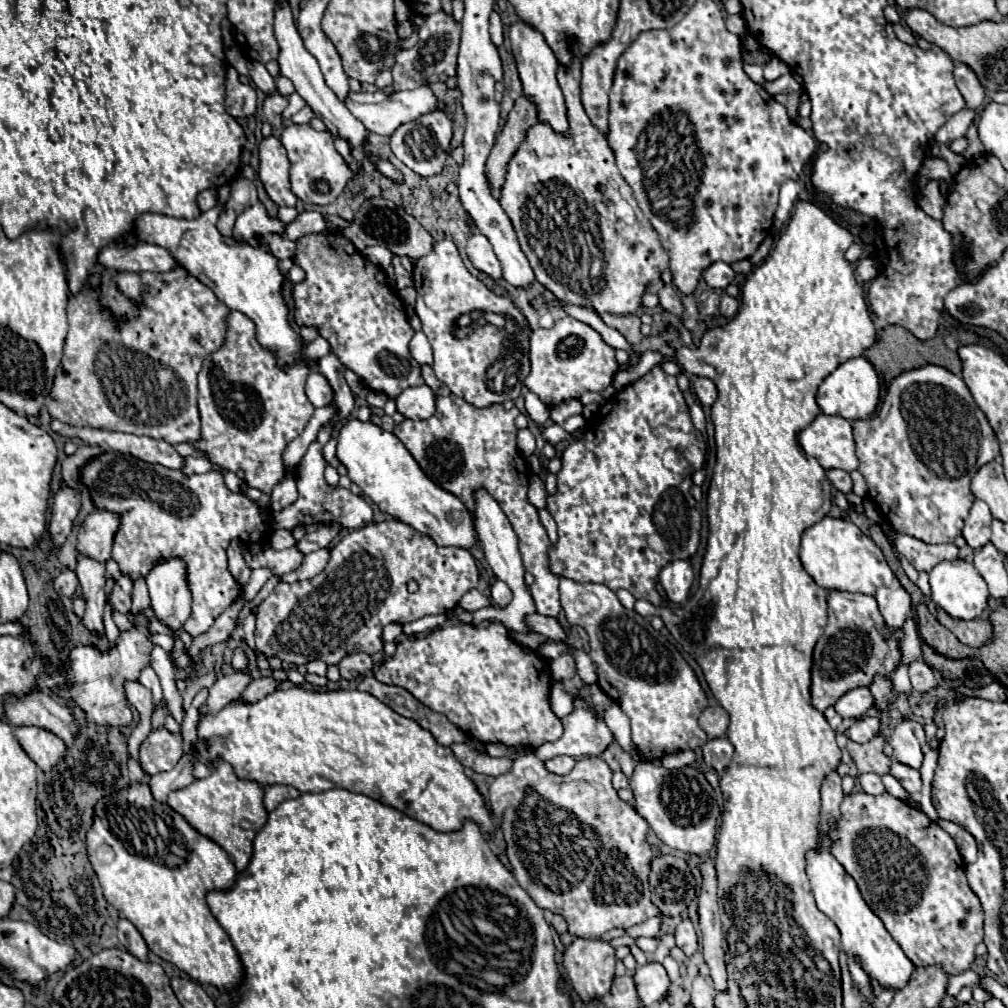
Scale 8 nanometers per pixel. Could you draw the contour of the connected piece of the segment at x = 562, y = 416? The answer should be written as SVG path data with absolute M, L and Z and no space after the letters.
M568 400L568 402L562 402L558 406L554 406L550 410L550 418L556 422L556 424L562 424L566 418L574 416L574 414L582 414L582 402L580 400Z

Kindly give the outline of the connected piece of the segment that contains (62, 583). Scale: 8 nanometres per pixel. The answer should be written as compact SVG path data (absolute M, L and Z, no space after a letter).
M62 570L56 578L54 578L54 590L60 594L60 596L72 596L76 592L76 586L78 586L78 578L74 572L70 570Z

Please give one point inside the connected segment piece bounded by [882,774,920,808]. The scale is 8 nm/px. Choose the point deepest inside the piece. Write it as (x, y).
(893, 787)

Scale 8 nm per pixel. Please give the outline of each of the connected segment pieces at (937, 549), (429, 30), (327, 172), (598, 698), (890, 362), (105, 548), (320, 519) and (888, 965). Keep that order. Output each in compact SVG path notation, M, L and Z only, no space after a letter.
M894 528L888 536L896 554L904 556L918 572L930 572L936 564L958 558L958 548L954 544L926 544L918 538L898 534Z
M442 10L426 16L424 26L420 28L420 40L416 48L400 50L396 56L396 64L392 68L394 84L392 90L414 90L418 86L430 84L430 82L444 82L450 76L456 76L456 56L458 56L458 44L460 44L460 24L452 20L452 16L444 14Z
M290 124L284 128L280 142L290 158L290 190L306 204L334 202L352 180L352 170L346 160L336 152L328 132L318 132L310 124Z
M582 684L578 694L574 696L574 710L560 718L562 720L562 726L564 726L564 734L556 740L556 742L550 742L550 744L542 744L536 748L536 756L540 760L550 760L554 756L560 756L560 754L568 754L572 758L582 758L582 756L600 756L614 740L612 732L606 728L604 724L604 710L612 704L614 700L610 696L606 696L602 692L602 688L598 684Z
M886 326L886 328L882 328L878 332L876 342L864 352L864 356L872 362L876 372L880 372L886 380L890 380L890 378L894 378L894 376L898 376L898 374L902 374L902 372L906 372L910 368L920 368L920 366L926 366L926 364L936 364L936 366L948 368L956 376L962 374L962 362L958 360L958 354L944 344L942 336L936 336L932 340L928 340L928 342L922 342L902 326Z
M92 512L80 526L76 550L78 556L90 556L94 560L106 562L110 558L114 534L118 530L120 518L112 512Z
M332 420L328 426L324 426L320 430L318 438L310 444L306 456L302 458L302 462L298 466L298 480L296 480L296 484L298 484L298 500L292 506L272 514L272 526L274 528L292 530L294 526L332 524L332 522L338 522L344 528L360 528L360 526L372 522L372 508L370 508L370 504L362 496L352 494L348 488L338 488L338 486L330 486L330 484L324 482L326 460L322 456L322 448L330 440L330 430L332 430L334 422L336 420Z
M824 848L810 850L806 874L810 878L810 886L812 886L818 908L838 926L838 930L842 934L844 952L850 958L858 960L862 964L864 972L872 980L876 980L880 986L890 988L890 990L904 988L910 982L910 976L916 966L902 952L902 948L890 936L890 932L884 928L882 920L868 908L868 904L864 902L864 898L858 892L854 878L842 868L842 864Z

